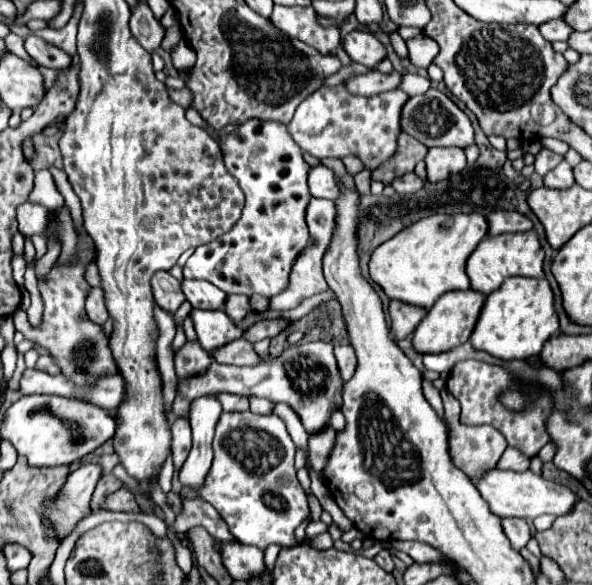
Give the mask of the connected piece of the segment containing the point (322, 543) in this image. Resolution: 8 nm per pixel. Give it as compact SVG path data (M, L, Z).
M328 531L322 533L320 537L312 537L312 539L308 539L306 543L308 543L310 547L314 547L314 549L330 549L330 547L334 545L334 541L332 541L332 537L330 537Z

